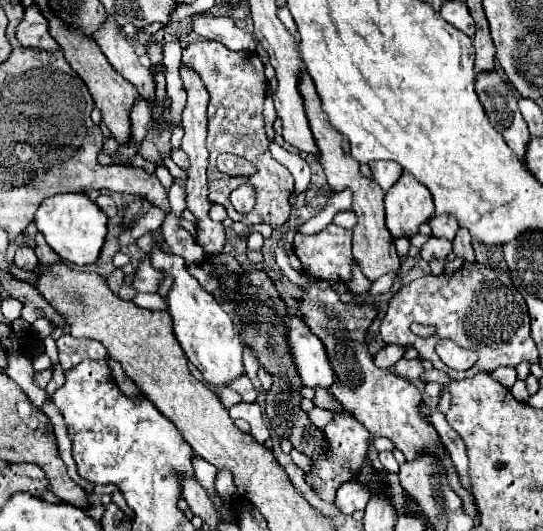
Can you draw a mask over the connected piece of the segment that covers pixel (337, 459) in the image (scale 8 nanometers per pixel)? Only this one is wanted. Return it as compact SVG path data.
M344 410L342 414L336 414L334 420L324 428L324 436L328 440L328 456L326 458L318 458L312 460L312 468L314 474L306 476L306 482L318 492L318 496L326 502L334 502L336 490L342 482L348 482L356 476L358 468L362 466L362 460L370 448L370 434L366 430L366 426L362 426L362 422L358 422L354 418L354 414L350 414L348 410Z

